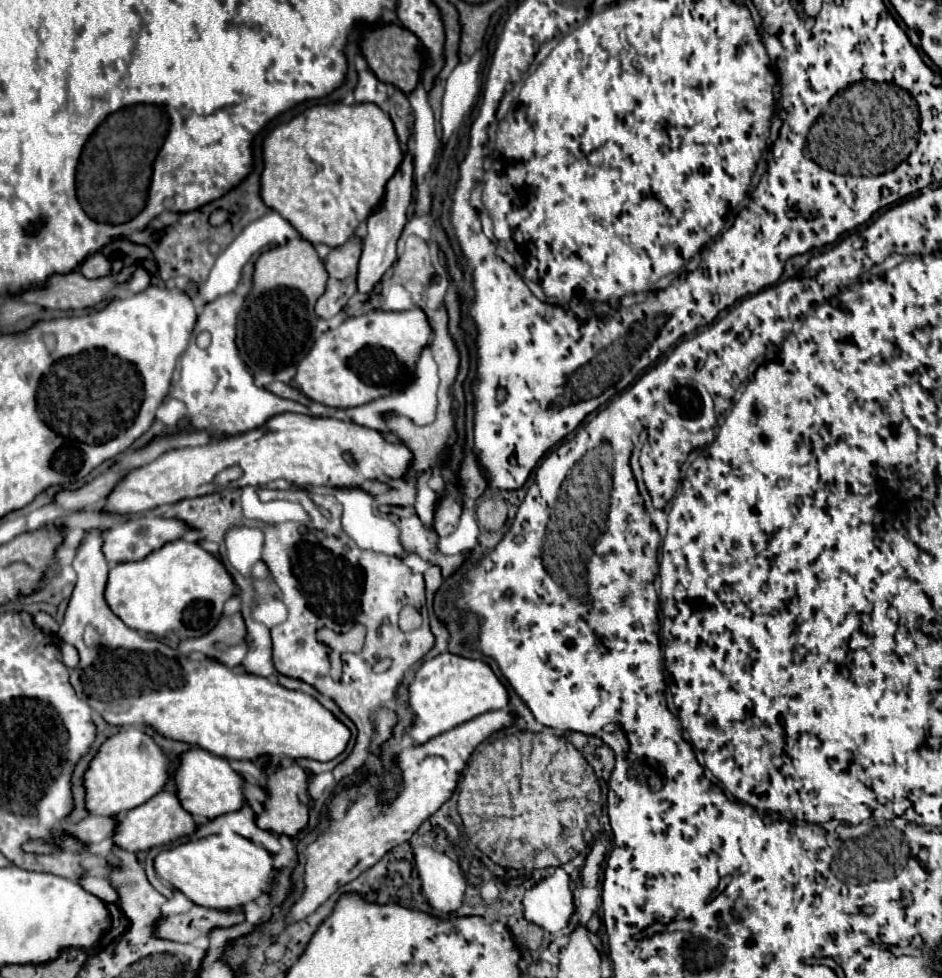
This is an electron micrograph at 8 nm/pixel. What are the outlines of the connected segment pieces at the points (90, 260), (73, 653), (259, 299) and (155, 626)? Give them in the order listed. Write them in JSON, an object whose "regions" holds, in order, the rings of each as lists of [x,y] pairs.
{"regions":[[[[91,253],[81,265],[79,265],[79,273],[83,273],[87,279],[97,279],[107,275],[111,269],[111,263],[105,259],[103,253]]],[[[59,643],[59,653],[61,653],[63,665],[67,665],[69,669],[77,665],[79,657],[77,657],[77,649],[75,649],[73,645],[69,645],[69,643]]],[[[291,239],[285,245],[273,247],[259,255],[253,267],[253,287],[243,303],[243,309],[237,317],[237,349],[241,353],[243,363],[253,373],[279,373],[285,367],[299,363],[313,345],[311,331],[317,323],[317,315],[313,313],[315,301],[323,295],[327,281],[327,271],[323,261],[319,259],[313,245],[305,239]]],[[[183,539],[165,543],[139,561],[115,563],[109,569],[105,601],[109,609],[131,629],[163,637],[177,633],[181,639],[209,633],[221,617],[223,603],[233,595],[235,583],[223,563],[197,543]]]]}

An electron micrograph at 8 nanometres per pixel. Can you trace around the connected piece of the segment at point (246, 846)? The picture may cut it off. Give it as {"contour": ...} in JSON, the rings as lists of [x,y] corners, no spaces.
{"contour":[[[211,835],[195,841],[181,843],[177,847],[171,847],[167,851],[161,851],[155,861],[155,871],[161,877],[161,881],[171,883],[175,889],[179,889],[187,899],[191,899],[197,905],[213,907],[213,909],[239,909],[243,903],[257,899],[261,893],[267,891],[267,881],[273,871],[271,865],[271,853],[255,843],[251,843],[245,837],[239,835]]]}

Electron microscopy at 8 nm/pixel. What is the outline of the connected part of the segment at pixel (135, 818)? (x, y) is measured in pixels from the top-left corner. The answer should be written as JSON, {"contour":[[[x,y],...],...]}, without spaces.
{"contour":[[[163,791],[151,797],[147,803],[123,813],[119,817],[119,829],[115,829],[113,843],[125,851],[147,851],[155,845],[165,845],[169,841],[175,841],[183,835],[191,835],[195,831],[195,821],[193,817],[179,805],[179,799],[175,791]]]}

